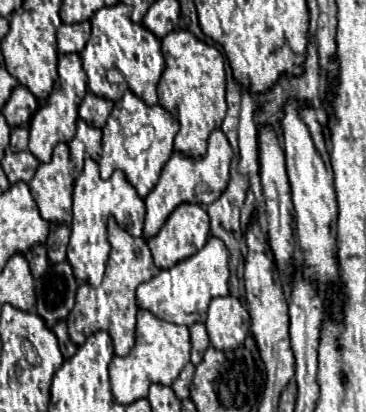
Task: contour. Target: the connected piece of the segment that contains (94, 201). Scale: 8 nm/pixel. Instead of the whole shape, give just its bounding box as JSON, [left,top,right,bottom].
[68,159,146,287]

